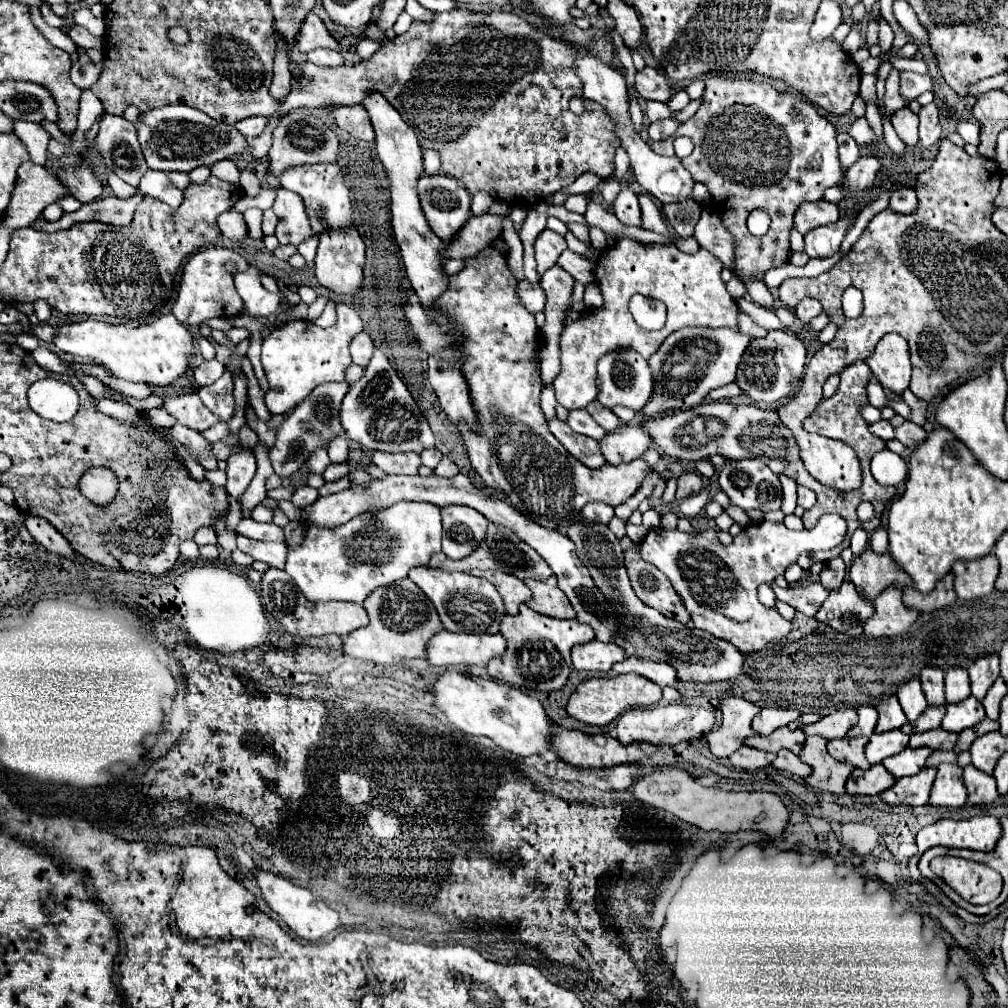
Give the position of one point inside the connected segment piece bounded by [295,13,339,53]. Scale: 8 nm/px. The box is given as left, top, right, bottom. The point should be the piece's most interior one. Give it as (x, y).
(312, 33)

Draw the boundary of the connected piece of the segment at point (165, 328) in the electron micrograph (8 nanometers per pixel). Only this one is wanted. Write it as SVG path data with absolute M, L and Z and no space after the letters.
M163 313L147 325L107 323L97 317L89 317L85 321L59 327L55 347L71 355L97 357L97 361L107 365L117 377L131 377L131 381L143 381L147 385L171 385L187 371L197 351L191 331L181 325L173 313Z

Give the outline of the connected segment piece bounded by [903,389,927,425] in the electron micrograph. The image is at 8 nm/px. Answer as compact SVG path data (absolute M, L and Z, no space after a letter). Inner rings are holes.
M909 389L903 391L903 401L911 407L911 419L913 423L917 425L923 425L925 423L925 409L927 409L927 403L923 399L917 399Z

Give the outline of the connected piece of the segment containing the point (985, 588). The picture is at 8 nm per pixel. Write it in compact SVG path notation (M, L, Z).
M985 555L977 561L957 561L951 569L955 575L955 593L963 601L987 597L993 591L993 583L999 573L995 555Z

